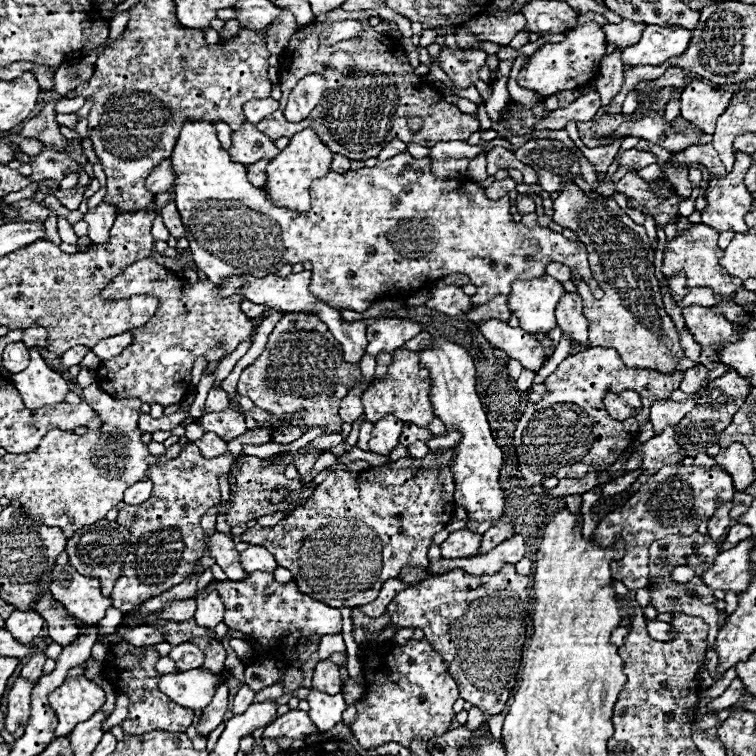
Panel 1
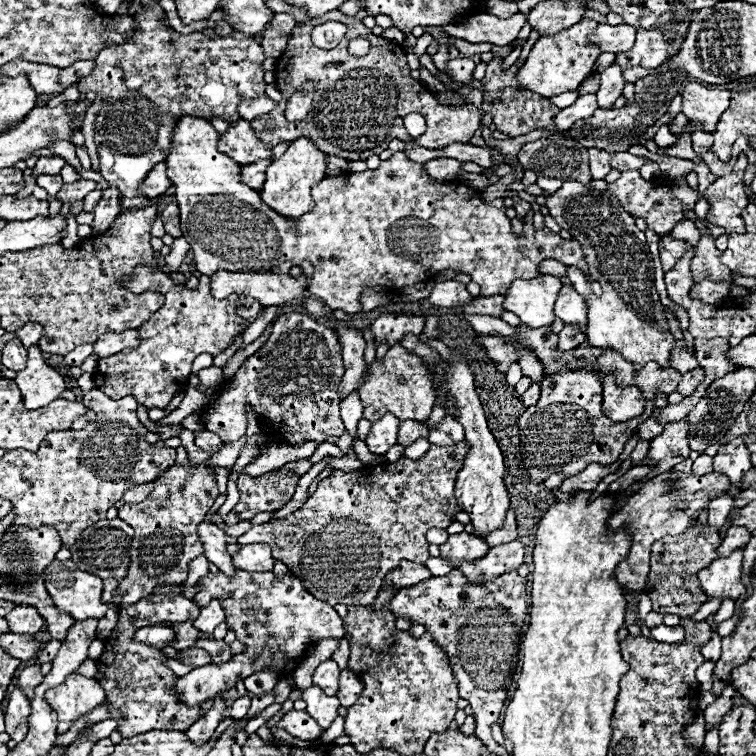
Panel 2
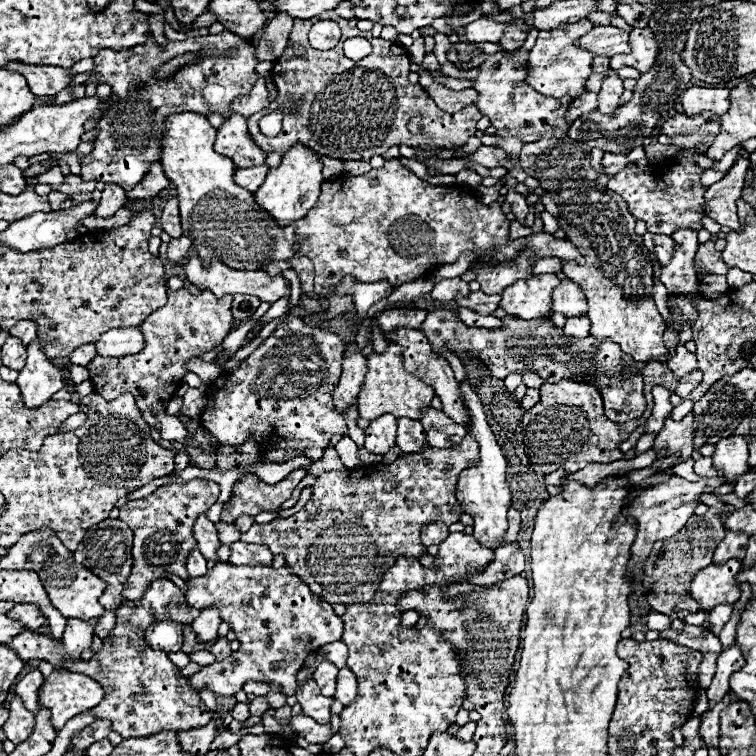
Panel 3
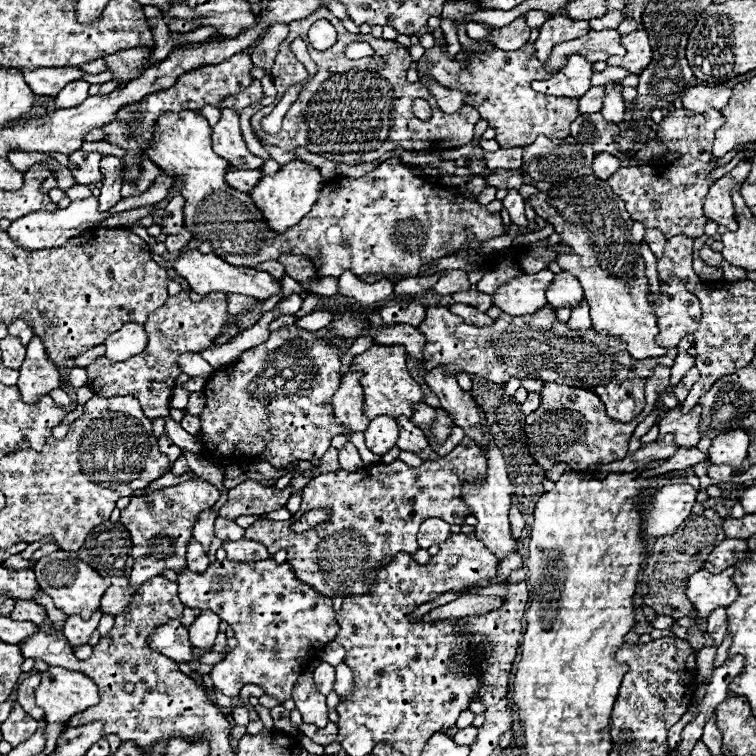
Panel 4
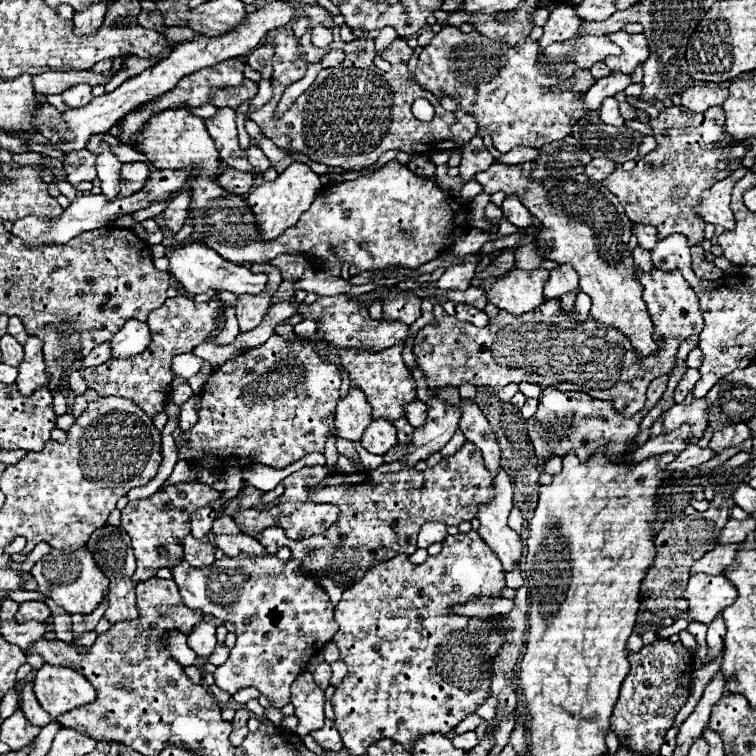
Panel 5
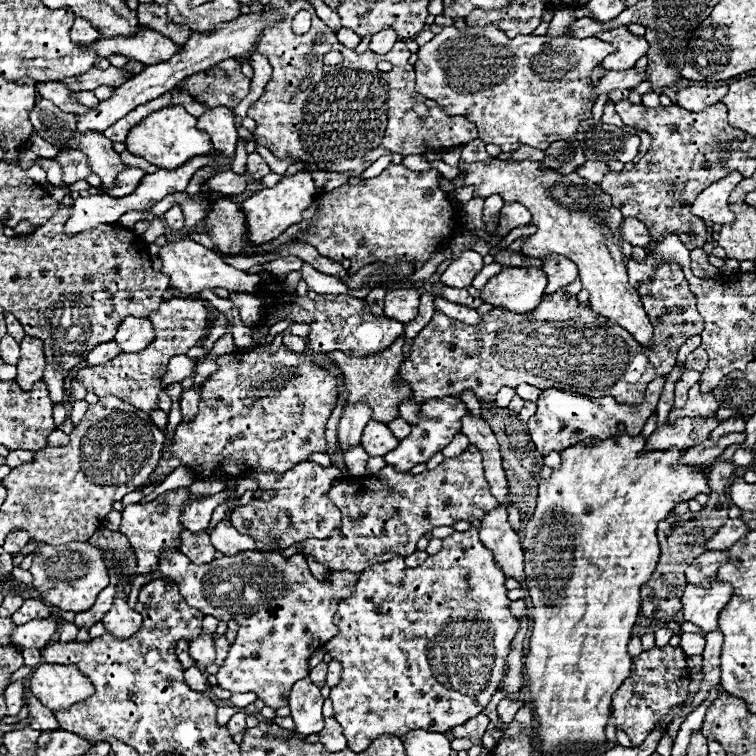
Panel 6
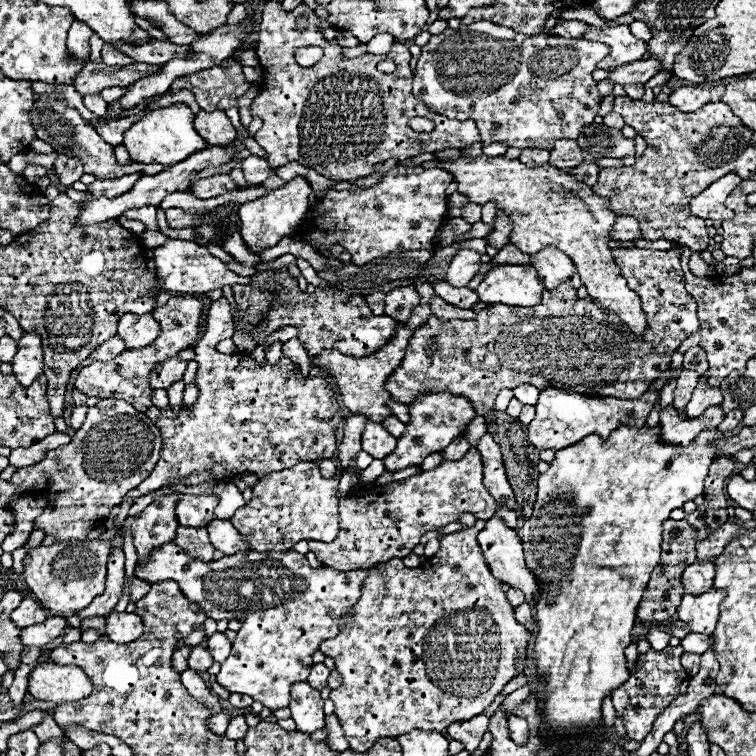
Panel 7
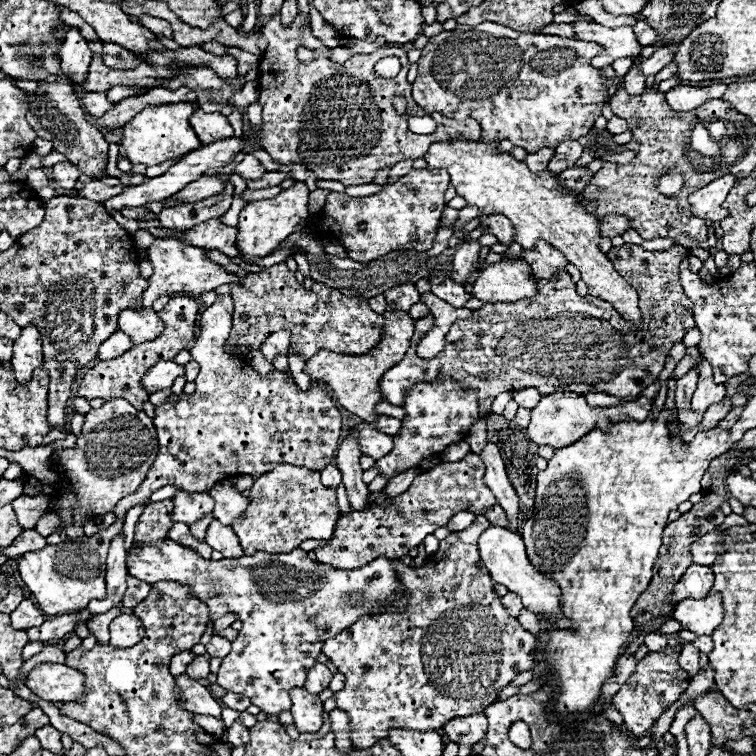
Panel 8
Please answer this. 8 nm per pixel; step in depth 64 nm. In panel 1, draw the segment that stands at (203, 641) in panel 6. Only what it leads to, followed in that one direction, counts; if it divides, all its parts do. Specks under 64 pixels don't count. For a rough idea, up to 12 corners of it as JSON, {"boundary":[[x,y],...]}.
{"boundary":[[200,588],[194,596],[196,624],[214,628],[224,620],[216,590]]}

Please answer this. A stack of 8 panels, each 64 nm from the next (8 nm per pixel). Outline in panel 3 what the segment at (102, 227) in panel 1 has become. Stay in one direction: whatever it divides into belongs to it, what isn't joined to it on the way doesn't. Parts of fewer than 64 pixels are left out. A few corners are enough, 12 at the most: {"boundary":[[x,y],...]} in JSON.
{"boundary":[[116,184],[102,190],[96,218],[110,218],[126,202],[124,190]]}

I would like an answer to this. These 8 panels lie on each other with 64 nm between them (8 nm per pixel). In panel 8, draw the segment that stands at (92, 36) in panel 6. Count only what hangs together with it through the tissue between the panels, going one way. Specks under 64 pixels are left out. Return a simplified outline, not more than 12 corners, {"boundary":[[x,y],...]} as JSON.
{"boundary":[[68,28],[60,70],[84,80],[92,50],[78,28]]}

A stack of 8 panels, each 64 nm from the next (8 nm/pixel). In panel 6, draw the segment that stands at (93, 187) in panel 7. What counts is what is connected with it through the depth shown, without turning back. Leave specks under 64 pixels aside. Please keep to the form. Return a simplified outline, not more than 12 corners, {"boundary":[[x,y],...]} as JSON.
{"boundary":[[126,166],[116,178],[114,190],[100,192],[114,198],[128,196],[144,178],[142,168]]}

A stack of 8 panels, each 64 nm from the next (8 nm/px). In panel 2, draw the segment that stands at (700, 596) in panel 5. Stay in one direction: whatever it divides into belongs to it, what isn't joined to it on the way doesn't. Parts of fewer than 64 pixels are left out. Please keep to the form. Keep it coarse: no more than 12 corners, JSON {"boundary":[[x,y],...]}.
{"boundary":[[742,548],[698,572],[708,598],[740,598]]}

